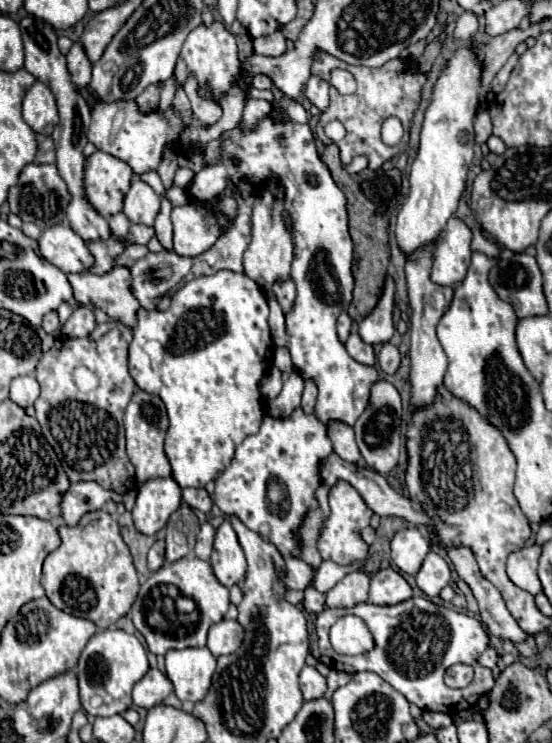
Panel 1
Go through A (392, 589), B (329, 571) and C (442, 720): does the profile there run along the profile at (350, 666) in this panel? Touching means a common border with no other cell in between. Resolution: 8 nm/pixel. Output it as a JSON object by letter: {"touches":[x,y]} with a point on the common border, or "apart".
{"A":{"touches":[388,605]},"B":"apart","C":{"touches":[437,711]}}

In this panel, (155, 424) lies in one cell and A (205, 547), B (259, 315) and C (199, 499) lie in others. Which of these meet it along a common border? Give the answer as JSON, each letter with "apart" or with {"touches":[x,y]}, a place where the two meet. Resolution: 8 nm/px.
{"A":"apart","B":{"touches":[167,428]},"C":"apart"}

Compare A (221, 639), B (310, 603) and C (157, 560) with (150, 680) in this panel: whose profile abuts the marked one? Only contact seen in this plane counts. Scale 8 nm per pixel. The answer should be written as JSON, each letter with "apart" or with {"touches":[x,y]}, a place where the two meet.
{"A":"apart","B":"apart","C":"apart"}

